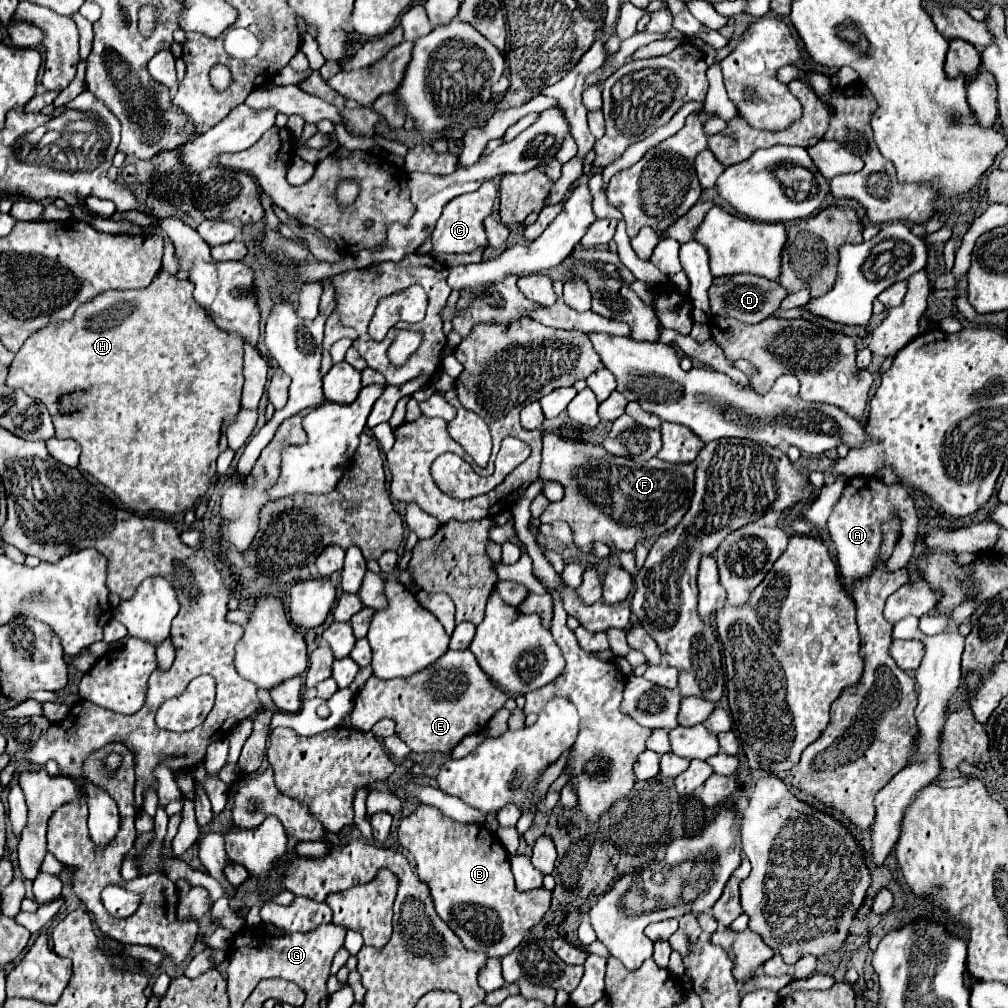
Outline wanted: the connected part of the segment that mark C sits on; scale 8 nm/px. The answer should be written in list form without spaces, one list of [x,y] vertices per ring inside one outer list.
[[[492,180],[484,182],[478,190],[455,197],[444,207],[436,229],[432,231],[432,253],[472,253],[480,245],[488,245],[482,221],[492,213],[498,189]]]

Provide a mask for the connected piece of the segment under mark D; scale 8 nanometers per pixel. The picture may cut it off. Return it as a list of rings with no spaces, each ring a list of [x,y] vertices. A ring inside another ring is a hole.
[[[732,275],[732,277],[720,277],[710,287],[710,309],[712,315],[718,317],[734,317],[742,323],[760,323],[762,319],[770,317],[782,303],[782,299],[788,295],[784,287],[780,287],[776,281],[758,277],[758,275]]]

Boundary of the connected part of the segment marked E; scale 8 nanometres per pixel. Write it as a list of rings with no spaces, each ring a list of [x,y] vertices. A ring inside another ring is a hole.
[[[448,649],[436,663],[412,677],[384,681],[372,675],[356,695],[350,721],[354,729],[370,731],[374,721],[390,717],[396,723],[396,735],[414,753],[450,753],[468,733],[484,731],[490,717],[502,709],[506,699],[506,693],[492,683],[468,649]]]

